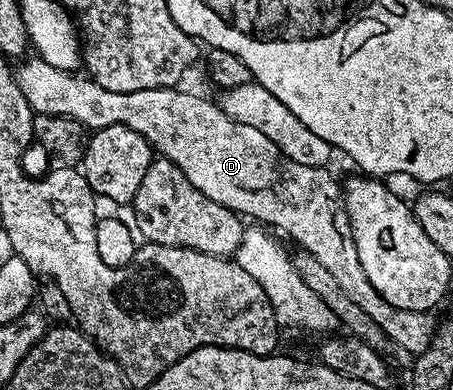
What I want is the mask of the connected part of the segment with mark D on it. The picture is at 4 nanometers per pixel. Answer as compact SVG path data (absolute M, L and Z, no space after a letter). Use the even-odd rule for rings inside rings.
M37 56L27 57L26 60L22 67L17 67L16 77L20 92L35 114L55 114L71 118L91 131L120 124L132 128L132 132L140 132L140 136L144 136L144 140L148 140L161 157L172 160L172 164L176 164L176 168L180 168L180 172L184 172L184 176L188 176L188 180L192 180L192 184L200 188L200 192L204 192L208 200L216 200L216 204L239 216L247 219L250 217L255 223L265 224L275 231L283 230L297 243L297 247L316 256L316 260L320 260L320 264L328 268L328 273L336 280L336 284L340 284L340 288L348 292L352 304L360 304L360 308L368 312L368 316L382 329L389 341L391 338L400 349L407 350L410 356L421 354L429 346L436 329L436 322L430 319L431 315L420 310L401 310L388 304L388 300L384 300L384 296L380 296L380 292L372 288L372 280L364 276L364 268L360 268L360 256L356 256L354 229L350 226L350 217L346 215L343 187L329 174L326 166L296 164L296 160L282 154L280 148L276 148L276 144L268 140L268 136L264 136L264 132L252 128L252 124L240 124L232 120L222 111L217 101L209 102L198 94L185 94L182 88L108 92L108 88L100 88L100 84L96 84L89 76L77 78L77 73L52 68L52 64Z

